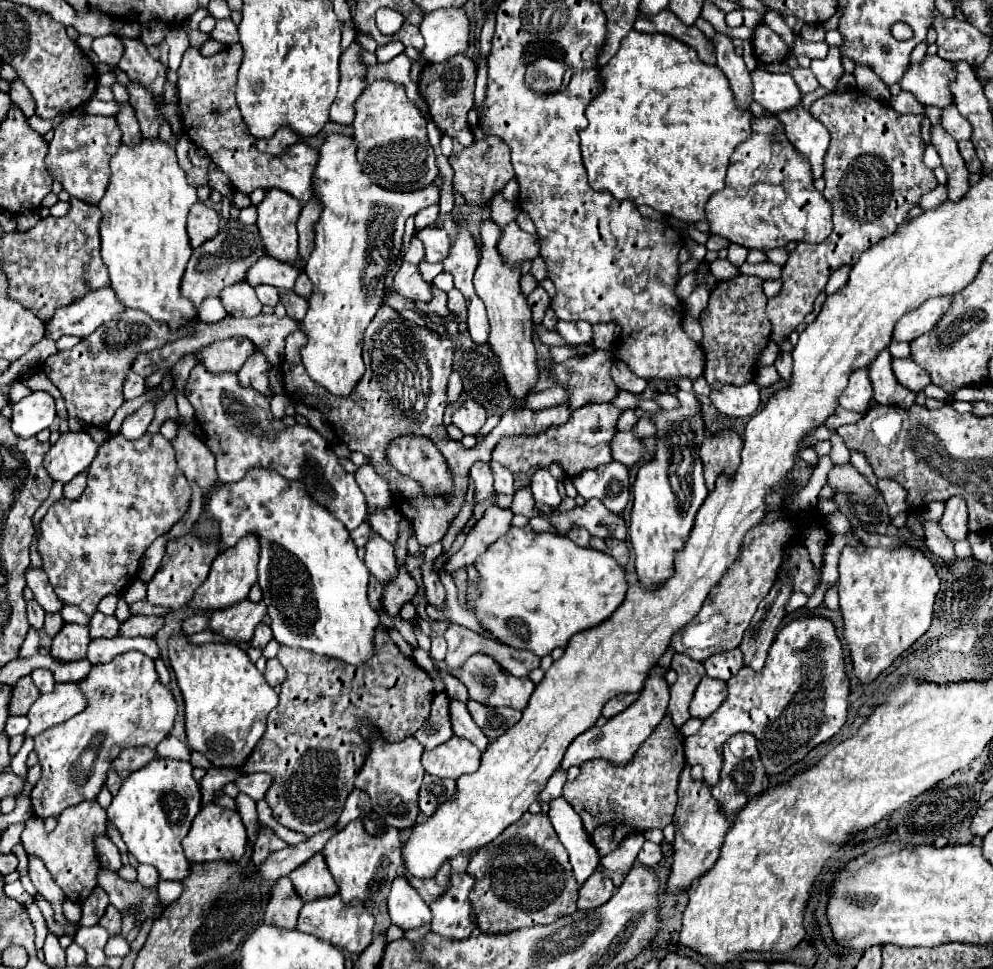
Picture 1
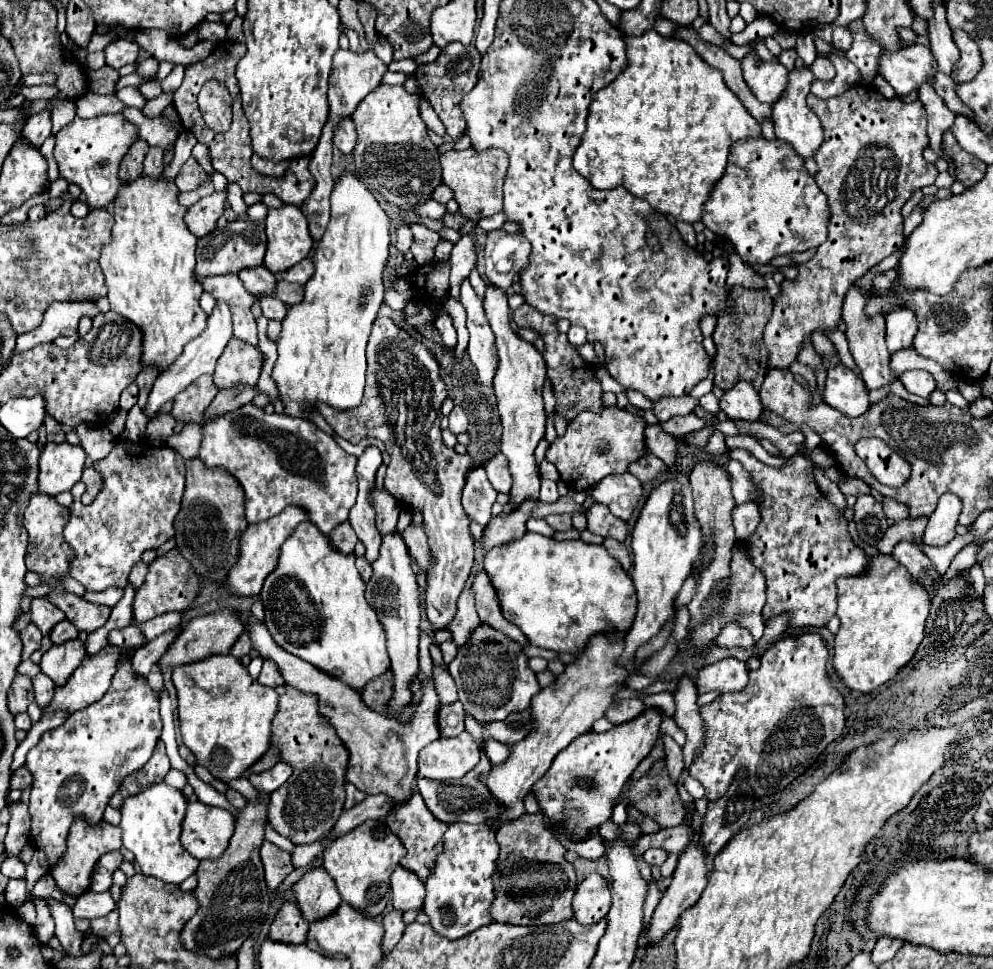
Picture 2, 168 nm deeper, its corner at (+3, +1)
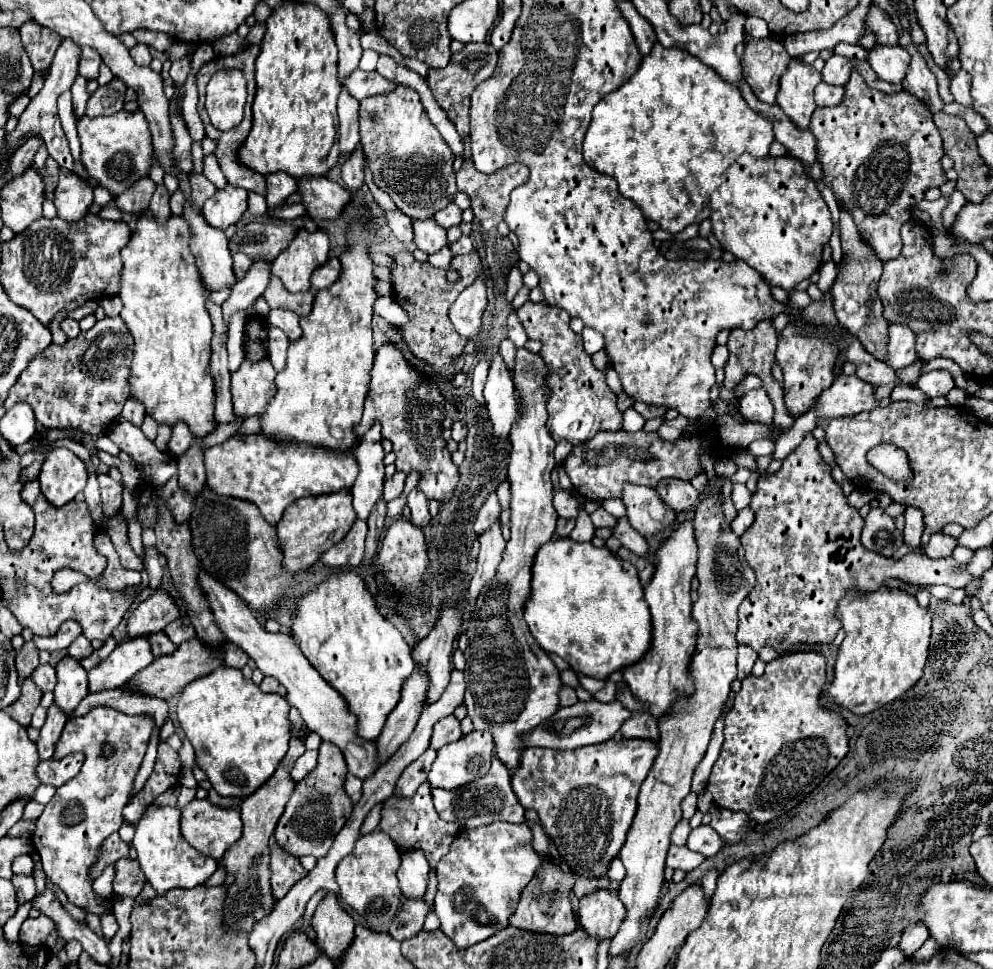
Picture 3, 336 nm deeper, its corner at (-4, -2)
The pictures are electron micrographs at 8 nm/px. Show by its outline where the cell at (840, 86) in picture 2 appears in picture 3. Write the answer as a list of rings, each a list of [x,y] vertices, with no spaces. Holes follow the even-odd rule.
[[[821,81],[814,90],[814,101],[819,108],[837,106],[837,104],[841,104],[844,92],[843,86],[829,85]]]

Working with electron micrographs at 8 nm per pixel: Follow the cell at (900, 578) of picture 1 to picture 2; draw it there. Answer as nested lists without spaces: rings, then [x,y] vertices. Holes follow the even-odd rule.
[[[892,555],[868,557],[868,567],[858,577],[838,577],[840,629],[834,639],[834,669],[852,691],[870,693],[904,667],[920,641],[930,609],[928,591],[912,579]]]

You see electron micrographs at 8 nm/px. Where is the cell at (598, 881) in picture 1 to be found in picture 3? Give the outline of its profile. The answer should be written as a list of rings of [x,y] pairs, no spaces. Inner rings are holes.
[[[597,890],[589,896],[583,896],[579,902],[579,924],[589,936],[595,938],[613,938],[621,920],[625,920],[625,906],[615,892]]]

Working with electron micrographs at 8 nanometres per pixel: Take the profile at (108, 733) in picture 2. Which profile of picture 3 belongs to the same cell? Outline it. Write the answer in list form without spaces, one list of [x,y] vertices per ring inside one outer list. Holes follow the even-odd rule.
[[[93,708],[85,716],[67,720],[61,740],[53,758],[63,758],[71,752],[83,752],[85,764],[81,774],[57,788],[53,800],[45,806],[37,820],[37,830],[31,844],[41,856],[47,878],[65,892],[65,896],[79,908],[103,916],[111,912],[111,898],[97,896],[93,892],[93,880],[89,868],[95,864],[101,852],[103,840],[121,828],[123,808],[131,798],[133,778],[145,756],[149,736],[153,732],[153,720],[149,716],[127,716],[113,708]],[[103,746],[115,746],[115,756],[105,758]]]

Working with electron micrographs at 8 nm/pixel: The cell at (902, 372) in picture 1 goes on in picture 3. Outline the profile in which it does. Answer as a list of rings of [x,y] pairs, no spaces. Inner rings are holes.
[[[933,370],[933,372],[921,374],[917,380],[917,388],[921,388],[929,398],[947,396],[953,386],[955,386],[953,376],[951,372],[945,372],[945,370]]]

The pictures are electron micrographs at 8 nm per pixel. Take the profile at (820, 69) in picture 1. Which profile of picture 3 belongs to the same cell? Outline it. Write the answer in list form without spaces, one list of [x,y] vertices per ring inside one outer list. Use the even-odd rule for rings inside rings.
[[[831,56],[825,62],[825,68],[821,70],[821,80],[827,84],[839,84],[843,86],[849,80],[853,62],[845,60],[845,56]]]

